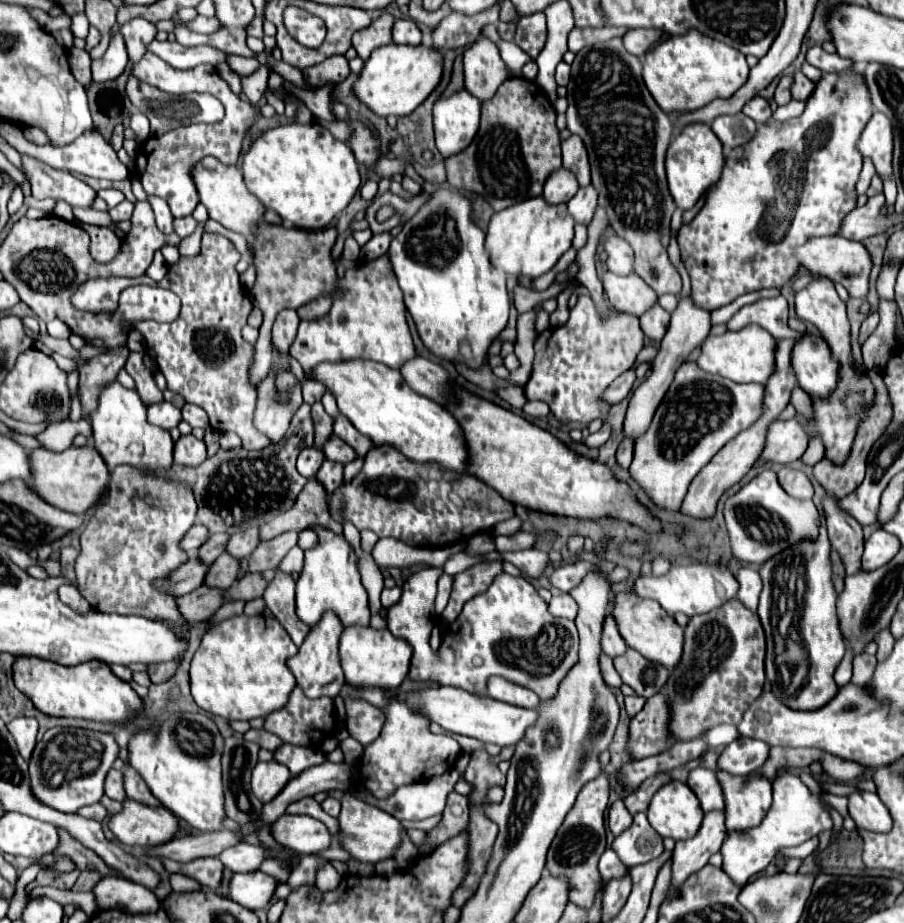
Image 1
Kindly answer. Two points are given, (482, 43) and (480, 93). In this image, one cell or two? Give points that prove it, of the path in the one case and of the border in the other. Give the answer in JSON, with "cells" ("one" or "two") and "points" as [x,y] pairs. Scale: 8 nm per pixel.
{"cells":"one","points":[[490,69],[487,90]]}

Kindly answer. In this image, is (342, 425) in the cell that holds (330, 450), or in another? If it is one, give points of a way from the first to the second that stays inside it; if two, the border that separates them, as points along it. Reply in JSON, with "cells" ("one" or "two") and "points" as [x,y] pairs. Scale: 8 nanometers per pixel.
{"cells":"two","points":[[333,434],[336,434],[343,442],[353,447],[359,458]]}

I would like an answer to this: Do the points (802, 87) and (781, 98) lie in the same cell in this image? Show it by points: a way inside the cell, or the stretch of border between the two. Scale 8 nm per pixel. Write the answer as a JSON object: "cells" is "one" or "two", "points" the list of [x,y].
{"cells":"two","points":[[793,74],[794,80],[793,84],[791,84],[791,94],[793,100]]}

